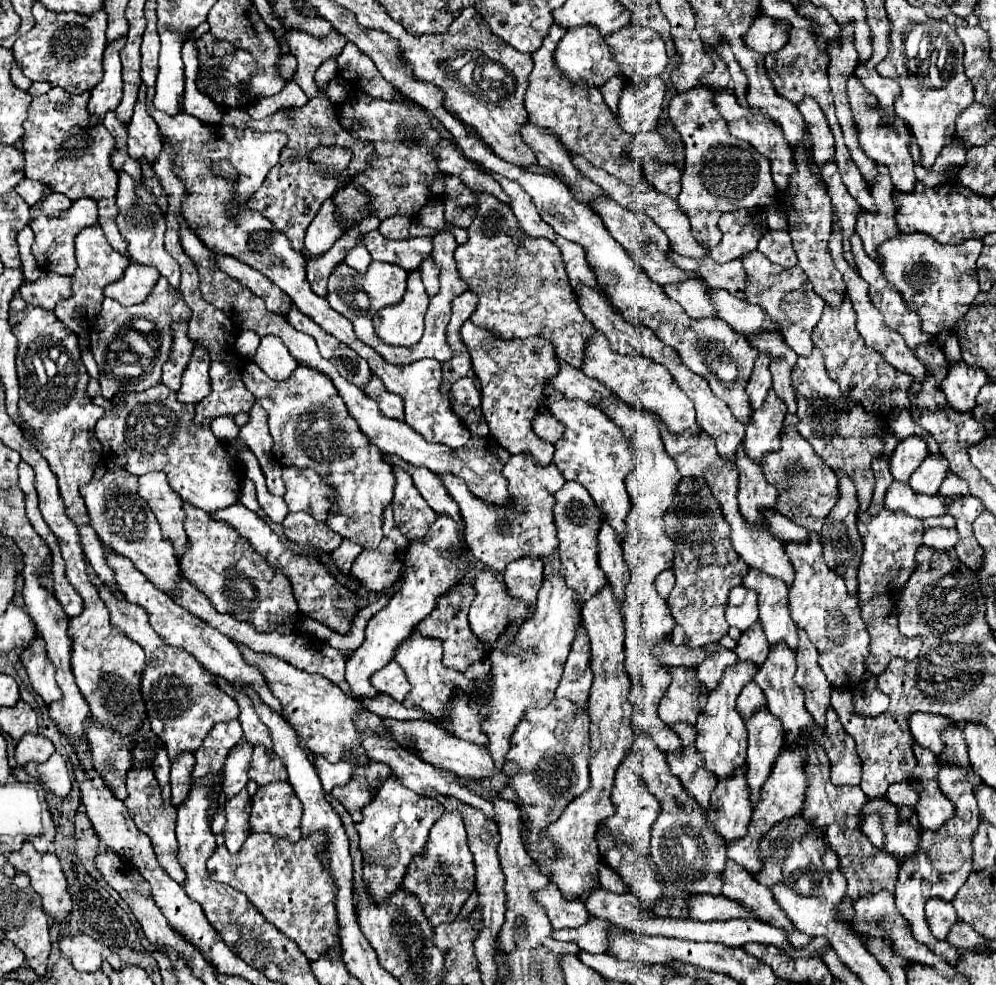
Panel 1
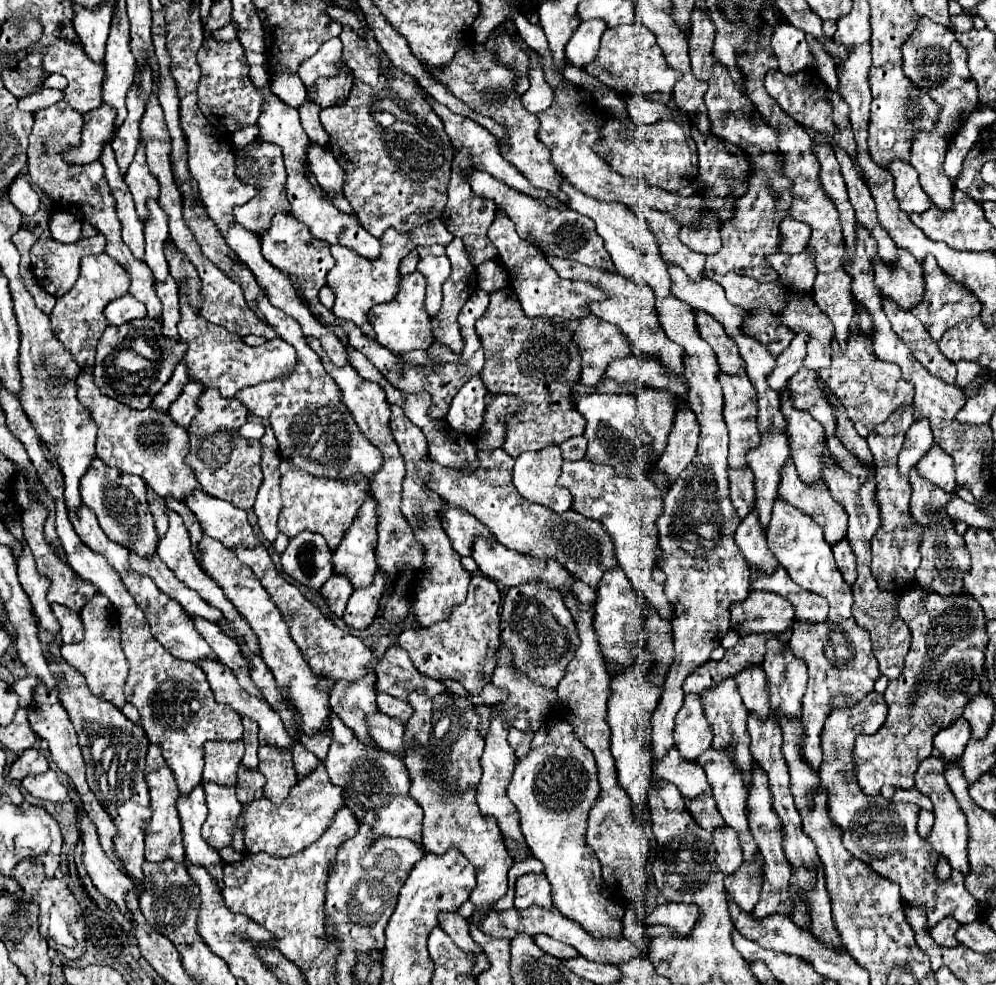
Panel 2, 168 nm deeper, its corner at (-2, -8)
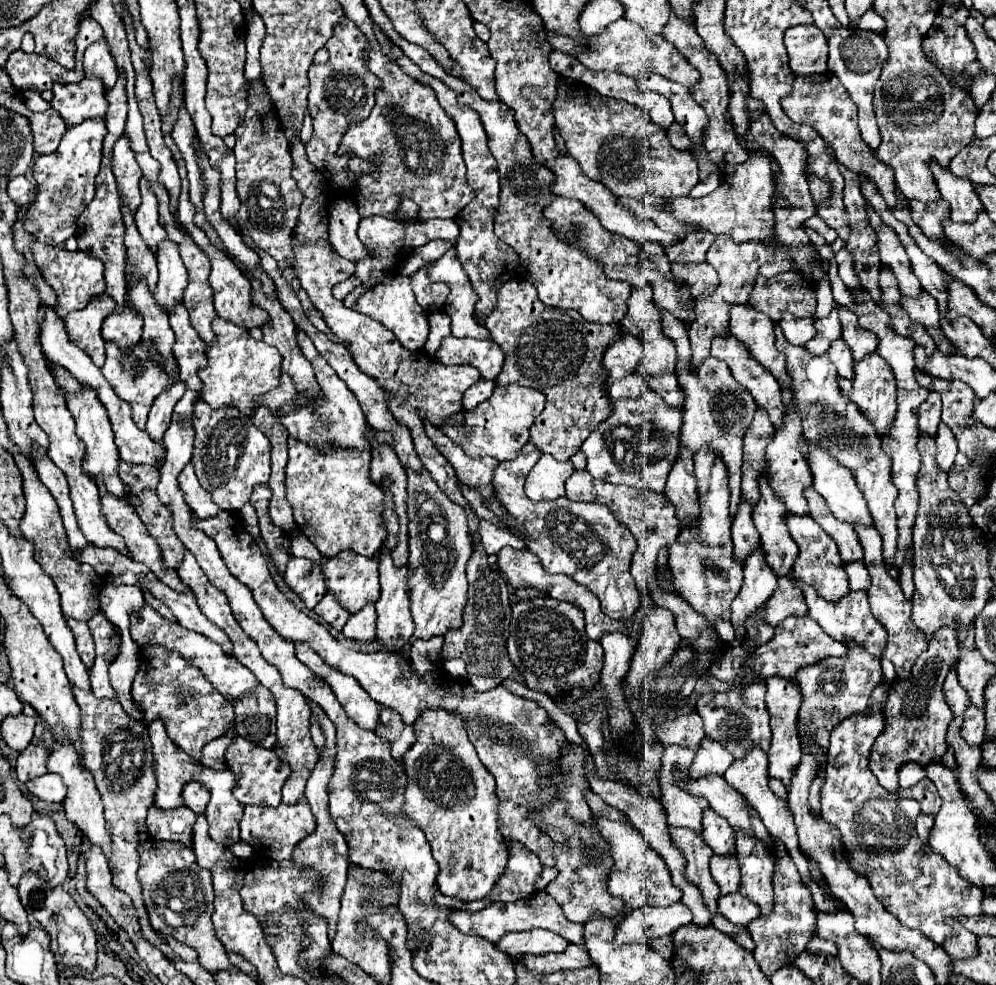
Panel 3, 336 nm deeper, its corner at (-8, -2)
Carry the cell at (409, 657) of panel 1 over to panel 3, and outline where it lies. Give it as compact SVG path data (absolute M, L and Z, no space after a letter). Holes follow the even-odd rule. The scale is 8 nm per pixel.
M426 711L416 725L416 743L404 755L408 783L402 815L424 831L432 847L440 867L438 889L462 901L484 899L508 861L508 847L498 831L494 777L482 767L474 745L466 739L464 721L458 715Z

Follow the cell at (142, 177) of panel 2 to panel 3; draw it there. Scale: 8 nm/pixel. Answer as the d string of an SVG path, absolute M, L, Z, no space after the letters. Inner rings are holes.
M146 179L140 181L140 191L142 191L142 203L134 215L138 233L150 247L150 251L156 255L160 243L166 239L166 231L162 231L162 225L158 223L158 201L154 199L154 193L150 191Z

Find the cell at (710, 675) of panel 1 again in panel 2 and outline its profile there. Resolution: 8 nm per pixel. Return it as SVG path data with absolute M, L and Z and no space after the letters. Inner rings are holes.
M728 679L728 681L720 681L720 685L716 685L716 689L708 689L708 693L700 695L700 701L704 705L704 715L706 721L710 723L712 735L714 735L714 747L722 749L722 747L736 747L736 755L734 755L734 763L744 771L744 783L750 785L750 769L752 769L752 755L748 751L748 735L746 735L746 709L744 703L740 701L740 693L736 691L736 681Z

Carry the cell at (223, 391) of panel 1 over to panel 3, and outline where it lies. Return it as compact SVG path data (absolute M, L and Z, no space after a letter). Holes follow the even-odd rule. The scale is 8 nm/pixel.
M194 403L194 455L192 463L196 469L196 477L204 491L210 491L214 503L226 511L238 511L248 499L256 485L266 483L271 474L271 445L268 437L254 427L254 423L240 413L236 407L220 407L212 409L208 403Z

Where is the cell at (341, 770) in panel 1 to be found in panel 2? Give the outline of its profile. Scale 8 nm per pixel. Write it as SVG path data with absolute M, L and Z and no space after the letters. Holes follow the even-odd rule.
M318 763L318 767L306 779L300 779L290 789L282 805L274 805L264 797L246 805L246 813L244 813L246 849L250 853L264 851L274 857L294 855L322 837L324 829L328 829L328 825L332 823L336 809L340 809L342 805L344 805L342 791L338 789L338 785L330 785L328 771L324 769L322 763Z

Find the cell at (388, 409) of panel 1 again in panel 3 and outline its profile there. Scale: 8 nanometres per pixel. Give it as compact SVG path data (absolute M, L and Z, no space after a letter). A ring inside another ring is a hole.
M406 467L408 473L408 535L410 535L410 609L412 609L412 619L414 619L414 635L410 637L410 643L416 639L430 639L436 635L444 635L450 629L462 627L462 611L466 605L466 561L470 559L472 553L472 541L468 535L468 521L466 521L466 511L452 503L446 493L438 487L438 483L430 477L428 471L414 473L412 469ZM440 525L444 529L444 539L434 541L430 537L430 527Z

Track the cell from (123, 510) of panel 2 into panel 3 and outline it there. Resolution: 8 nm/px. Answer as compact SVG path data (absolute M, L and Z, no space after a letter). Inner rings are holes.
M82 387L80 395L66 395L66 407L76 421L76 435L86 443L84 469L90 473L92 479L96 479L96 475L102 475L104 483L106 483L106 489L110 493L114 493L116 497L122 497L122 499L128 501L124 485L118 479L118 449L114 445L114 435L112 435L112 429L110 429L106 409L102 407L98 395L94 395L94 391L88 391L88 387Z

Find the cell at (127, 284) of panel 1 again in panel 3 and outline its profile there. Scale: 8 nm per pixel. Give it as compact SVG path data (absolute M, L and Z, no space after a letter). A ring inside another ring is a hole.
M124 307L122 313L114 311L110 317L106 317L102 325L102 339L118 343L122 351L130 351L130 347L138 343L140 335L142 335L142 315L128 307Z

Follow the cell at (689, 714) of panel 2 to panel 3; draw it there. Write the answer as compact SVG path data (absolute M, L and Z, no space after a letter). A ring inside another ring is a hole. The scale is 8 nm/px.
M704 737L702 747L696 753L696 759L690 767L690 777L698 779L702 775L724 775L724 771L730 767L730 763L734 761L734 757L726 751L726 747L722 747L718 741L712 741L708 737Z

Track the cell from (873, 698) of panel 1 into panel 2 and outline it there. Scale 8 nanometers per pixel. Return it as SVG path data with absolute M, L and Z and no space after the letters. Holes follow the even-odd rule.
M872 691L868 693L862 701L858 701L858 705L852 705L852 709L832 709L832 713L828 715L828 721L824 723L822 729L822 757L824 757L824 765L820 765L820 785L824 789L828 789L828 811L832 821L844 831L844 847L854 855L860 857L860 861L868 863L874 871L878 871L880 875L888 877L890 881L896 881L900 885L900 895L904 899L906 905L910 907L924 907L926 915L928 915L928 927L934 927L940 919L944 917L954 917L958 923L972 923L976 919L980 919L980 903L968 893L966 885L964 885L964 875L960 871L952 871L948 881L936 881L934 879L934 867L938 863L938 853L930 849L930 845L926 843L926 839L922 839L916 831L916 821L918 821L918 807L910 805L910 803L892 803L884 797L866 797L856 779L854 779L854 757L852 757L852 749L854 749L854 739L856 735L872 735L876 733L884 721L886 721L886 701L880 693Z

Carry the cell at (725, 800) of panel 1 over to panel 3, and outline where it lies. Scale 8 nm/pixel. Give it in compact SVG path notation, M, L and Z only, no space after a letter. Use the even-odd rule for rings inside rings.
M714 855L710 859L710 873L712 873L714 881L720 887L720 897L738 891L738 887L740 887L740 869L738 869L736 857L726 855L722 859L720 855Z

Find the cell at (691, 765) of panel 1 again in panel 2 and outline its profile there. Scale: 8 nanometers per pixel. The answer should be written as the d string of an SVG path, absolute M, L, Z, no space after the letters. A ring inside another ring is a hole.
M704 793L704 797L696 797L696 799L686 799L684 803L688 805L688 813L692 813L694 821L702 827L712 831L718 825L724 825L724 819L720 817L720 811L716 809L714 797L712 793Z

